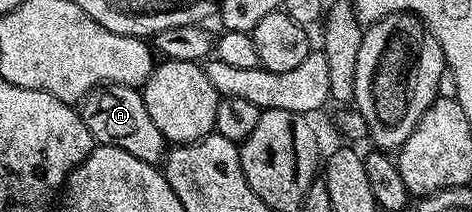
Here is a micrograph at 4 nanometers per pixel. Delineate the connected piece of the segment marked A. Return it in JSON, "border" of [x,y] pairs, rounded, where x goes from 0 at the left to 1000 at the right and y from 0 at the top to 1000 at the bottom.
{"border":[[[261,396],[208,406],[169,486],[167,533],[184,585],[199,675],[218,689],[250,689],[261,698],[261,717],[278,717],[278,736],[286,736],[322,783],[339,788],[347,769],[354,722],[354,660],[345,642],[345,623],[337,623],[337,604],[328,604],[328,580],[320,571],[320,547],[311,533],[311,491],[292,410],[263,406]]]}

